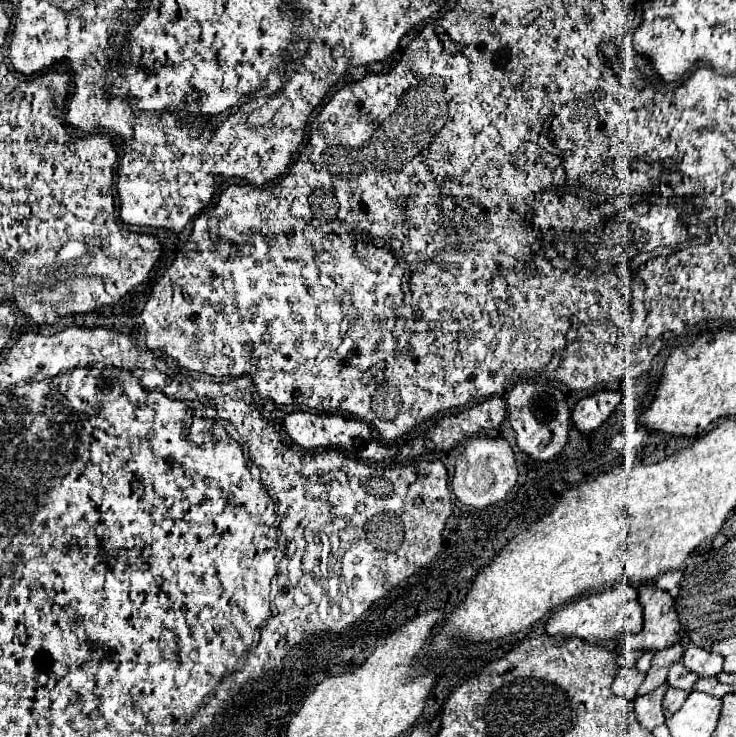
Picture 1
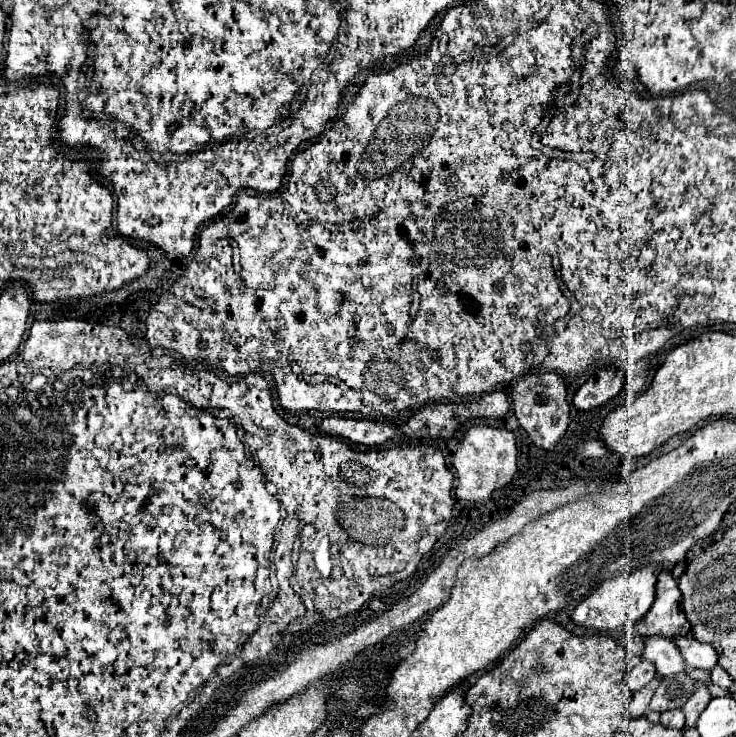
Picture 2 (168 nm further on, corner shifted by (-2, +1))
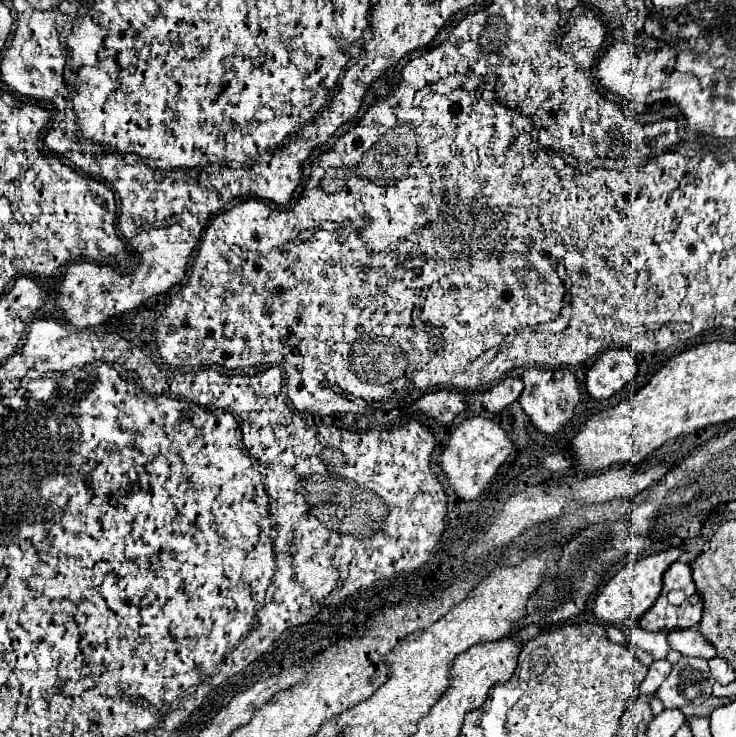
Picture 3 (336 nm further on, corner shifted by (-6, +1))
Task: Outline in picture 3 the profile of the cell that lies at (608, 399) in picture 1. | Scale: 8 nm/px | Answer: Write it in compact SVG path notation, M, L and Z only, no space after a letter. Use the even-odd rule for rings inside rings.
M609 349L587 371L587 391L595 399L609 399L635 378L637 370L631 351Z

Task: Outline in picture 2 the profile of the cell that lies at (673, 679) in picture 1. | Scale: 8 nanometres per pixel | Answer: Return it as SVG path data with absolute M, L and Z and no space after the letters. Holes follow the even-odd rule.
M645 637L645 659L655 663L659 675L675 675L685 671L685 661L673 639Z

